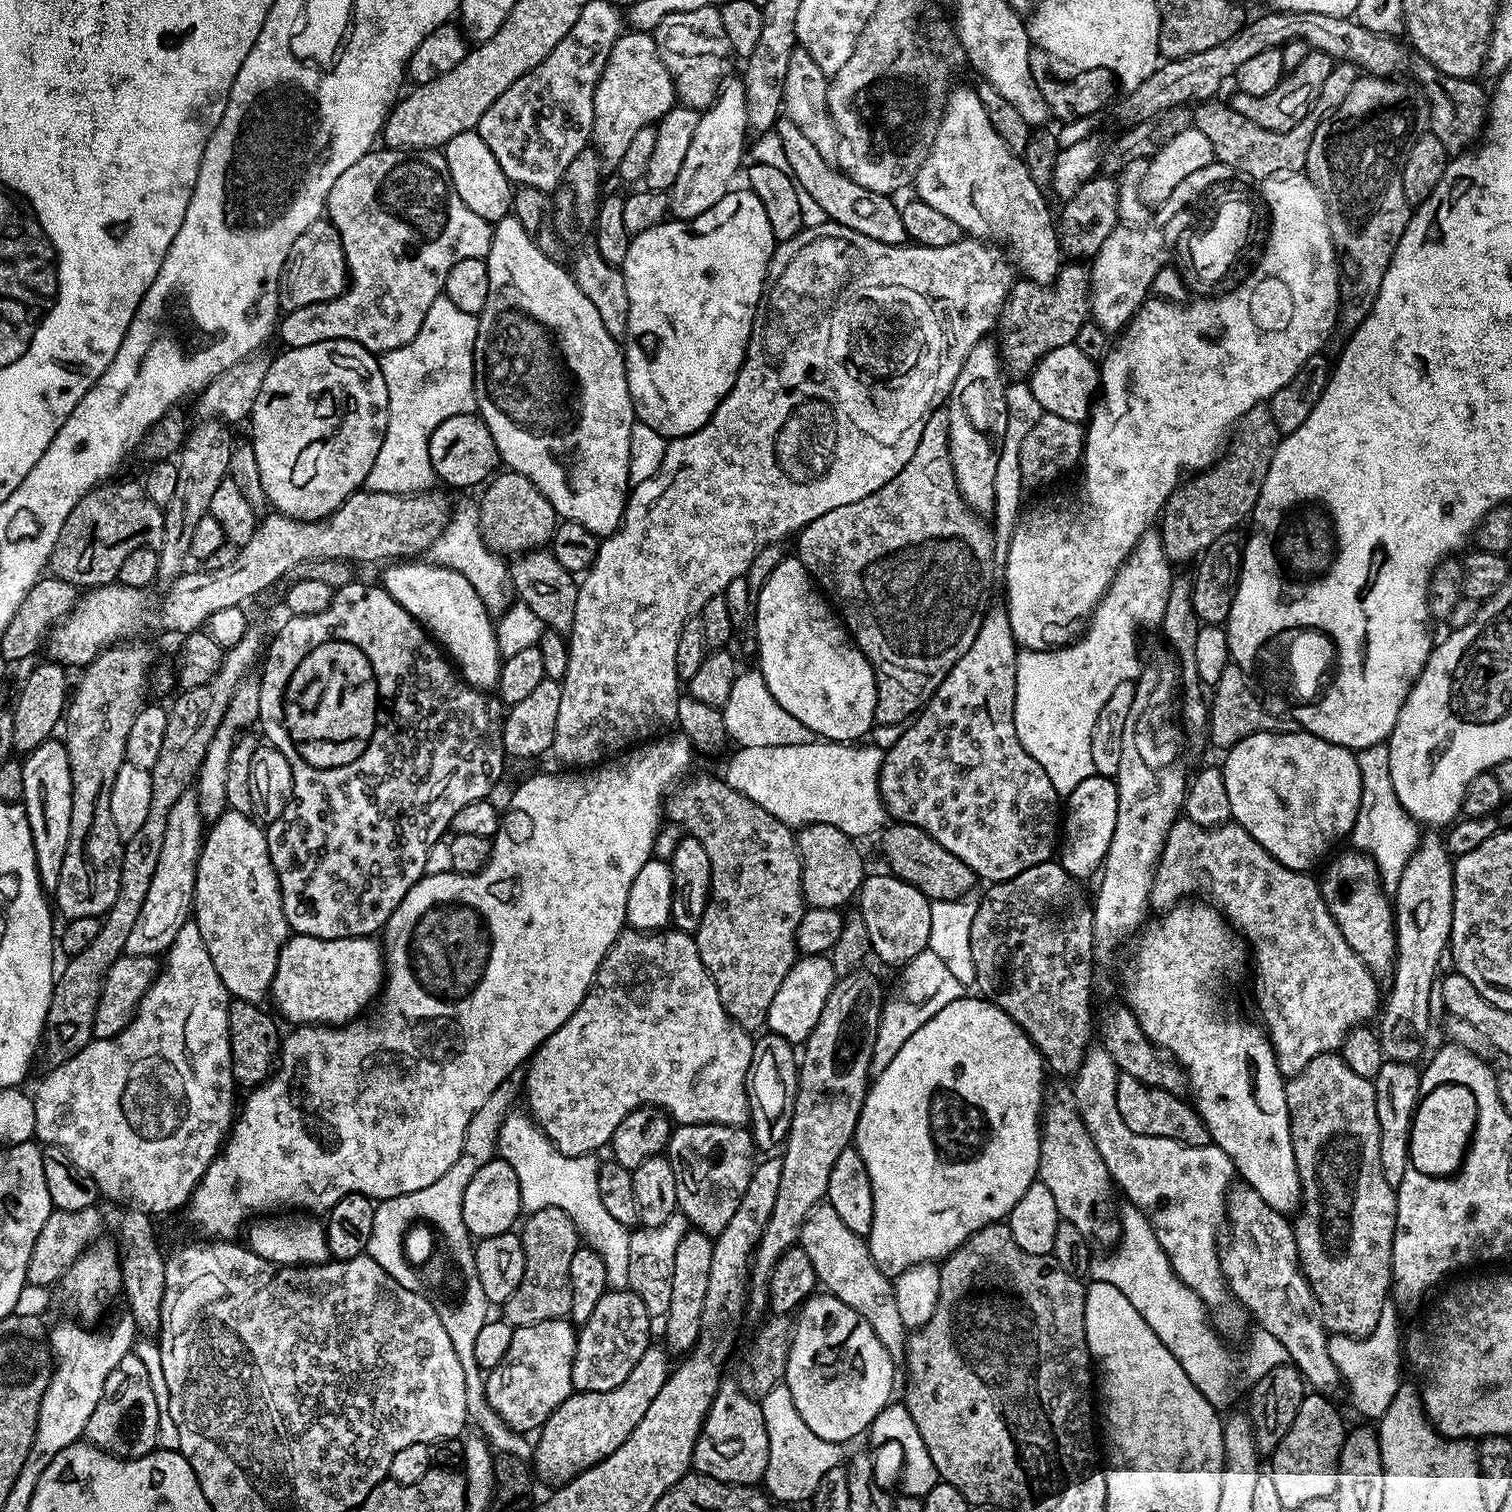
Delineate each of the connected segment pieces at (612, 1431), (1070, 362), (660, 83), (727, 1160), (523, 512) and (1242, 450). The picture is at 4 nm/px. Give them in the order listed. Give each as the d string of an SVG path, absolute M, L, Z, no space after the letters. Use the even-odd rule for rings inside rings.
M650 1346L645 1350L634 1370L616 1389L604 1393L573 1391L566 1402L562 1402L562 1406L550 1414L534 1440L534 1472L539 1479L541 1476L551 1486L567 1484L579 1472L593 1468L614 1454L614 1450L618 1450L618 1446L622 1446L622 1442L634 1434L634 1426L642 1422L650 1402L658 1398L658 1390L662 1390L670 1375L669 1353L660 1348Z
M1075 343L1070 346L1058 346L1058 350L1050 350L1050 354L1040 359L1030 377L1032 396L1044 407L1041 409L1047 415L1066 418L1075 424L1087 421L1100 387L1097 361L1092 361L1080 347L1079 343Z
M625 31L614 42L610 58L594 92L594 122L591 143L605 169L616 170L629 149L634 134L642 127L655 125L677 103L676 88L658 54L655 35Z
M682 1124L673 1127L666 1155L672 1162L676 1179L676 1206L695 1231L714 1238L719 1232L726 1230L734 1210L738 1210L738 1202L742 1202L742 1194L746 1194L746 1185L750 1182L754 1167L752 1152L754 1153L752 1134L744 1126L735 1128L725 1124Z
M504 470L493 475L484 490L484 497L478 501L478 507L486 546L501 554L519 554L543 549L551 541L558 517L547 495L538 490L529 476Z
M1267 403L1256 404L1246 410L1246 414L1238 421L1226 451L1216 463L1185 479L1164 503L1163 513L1158 520L1159 543L1169 561L1179 565L1195 556L1196 559L1203 557L1208 547L1218 542L1218 538L1228 532L1236 532L1239 524L1251 517L1252 508L1258 502L1258 494L1262 490L1262 482L1266 482L1266 470L1270 470L1270 462L1281 439L1282 433Z

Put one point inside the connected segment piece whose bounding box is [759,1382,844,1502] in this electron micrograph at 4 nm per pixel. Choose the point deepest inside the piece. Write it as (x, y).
(803, 1458)

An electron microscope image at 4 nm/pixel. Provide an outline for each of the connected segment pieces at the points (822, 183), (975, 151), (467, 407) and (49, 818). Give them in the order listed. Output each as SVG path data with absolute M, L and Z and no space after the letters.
M787 118L777 120L774 129L780 139L780 151L784 154L787 171L796 186L802 186L822 210L826 210L829 221L841 224L866 238L874 238L874 242L883 244L904 244L908 240L906 230L902 226L902 214L898 204L895 204L891 195L874 190L866 190L866 186L858 186L851 175L839 172L832 160L822 158L814 145L807 140L806 134L794 126L794 122Z
M956 86L949 91L944 117L938 126L938 134L930 146L928 157L918 170L915 188L915 195L926 202L926 206L934 206L934 210L958 222L961 233L985 242L1008 244L1011 263L1023 279L1032 280L1035 284L1051 284L1060 275L1062 249L1058 228L1054 223L1054 212L1048 209L1048 204L1044 201L1047 200L1045 193L1040 192L1030 178L1023 159L1012 152L1010 146L1006 146L1006 142L998 138L998 130L990 126L990 118L986 118L986 106L982 106L979 91L975 87Z
M445 295L430 302L418 334L406 346L383 353L379 357L382 378L386 378L388 421L386 438L378 458L374 458L367 487L384 492L387 476L404 476L404 472L429 472L432 468L428 453L430 434L446 418L454 414L476 412L476 389L472 367L476 345L477 317L466 310L458 310Z
M63 739L42 742L22 760L22 790L24 813L30 822L30 838L34 842L34 858L40 885L45 893L55 893L58 878L62 878L62 861L70 842L70 810L72 809L72 775L70 758Z

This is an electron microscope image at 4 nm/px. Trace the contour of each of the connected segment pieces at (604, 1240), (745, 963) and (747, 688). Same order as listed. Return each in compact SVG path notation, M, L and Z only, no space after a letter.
M509 1111L508 1117L502 1122L502 1130L498 1134L496 1151L499 1159L510 1162L514 1166L514 1174L518 1174L518 1186L520 1187L520 1207L529 1213L537 1212L543 1208L557 1208L568 1215L569 1220L576 1223L576 1231L586 1241L587 1247L597 1252L606 1262L606 1274L608 1275L609 1289L627 1289L629 1277L629 1245L630 1229L622 1226L606 1211L606 1205L602 1203L602 1194L598 1194L598 1174L601 1161L595 1155L567 1156L558 1151L550 1142L546 1133L536 1127L536 1121L527 1111Z
M719 775L694 776L685 779L662 805L663 815L671 823L680 824L687 835L698 838L698 842L702 842L702 850L706 850L706 858L710 858L712 889L708 891L702 922L694 939L702 962L708 965L708 972L716 981L722 1006L729 1016L749 1030L763 1029L766 1010L770 1002L774 1002L776 993L772 971L776 964L787 970L798 959L796 928L802 922L806 901L800 888L800 853L796 837L791 827L756 805L750 797L732 789Z
M752 668L748 672L741 671L735 678L730 696L722 707L724 713L724 725L728 740L741 748L750 746L802 746L814 740L814 733L790 710L782 710L777 700L770 694L766 686L764 675L759 669Z

